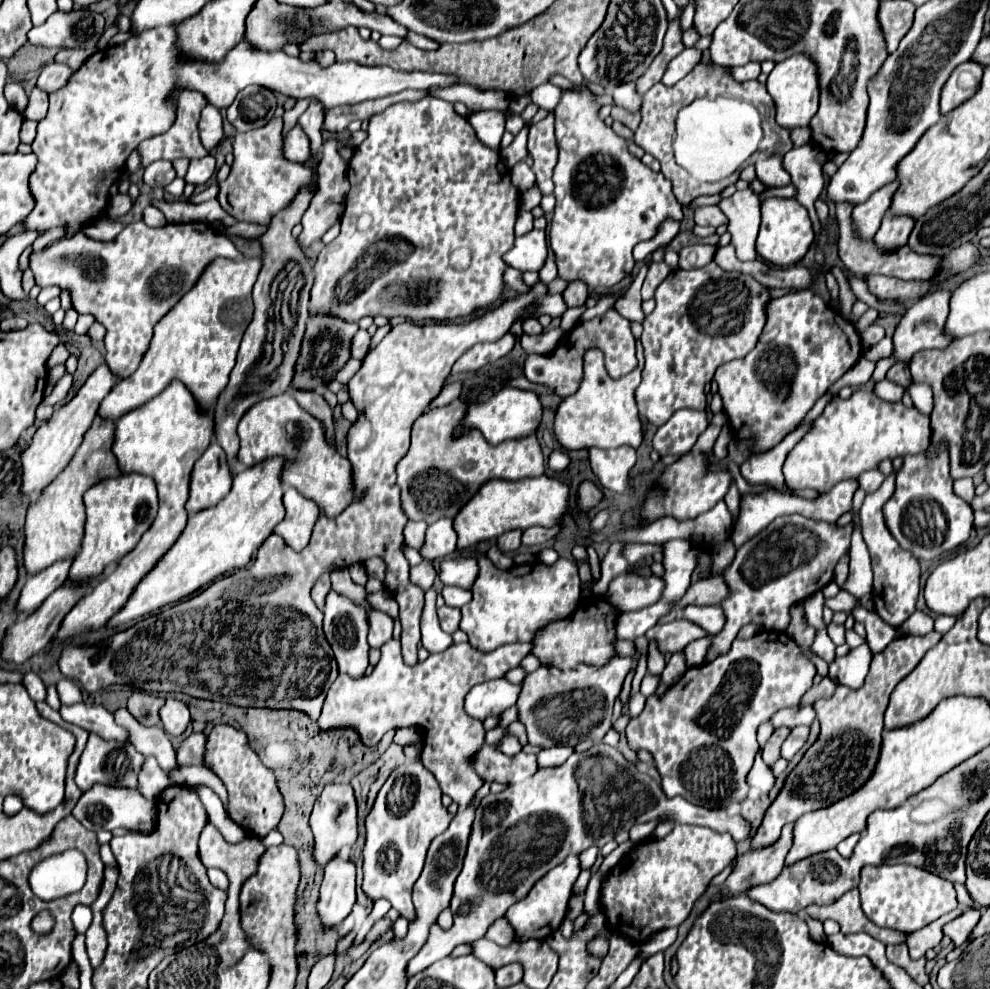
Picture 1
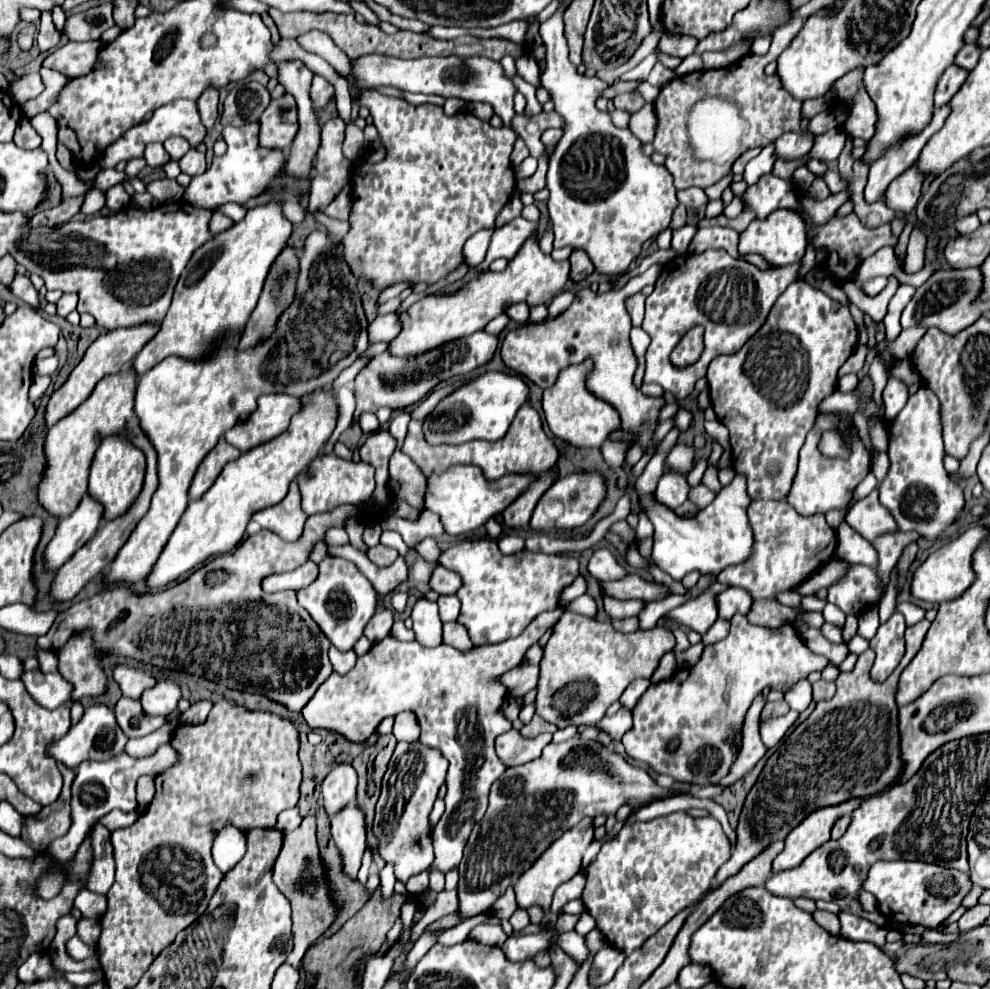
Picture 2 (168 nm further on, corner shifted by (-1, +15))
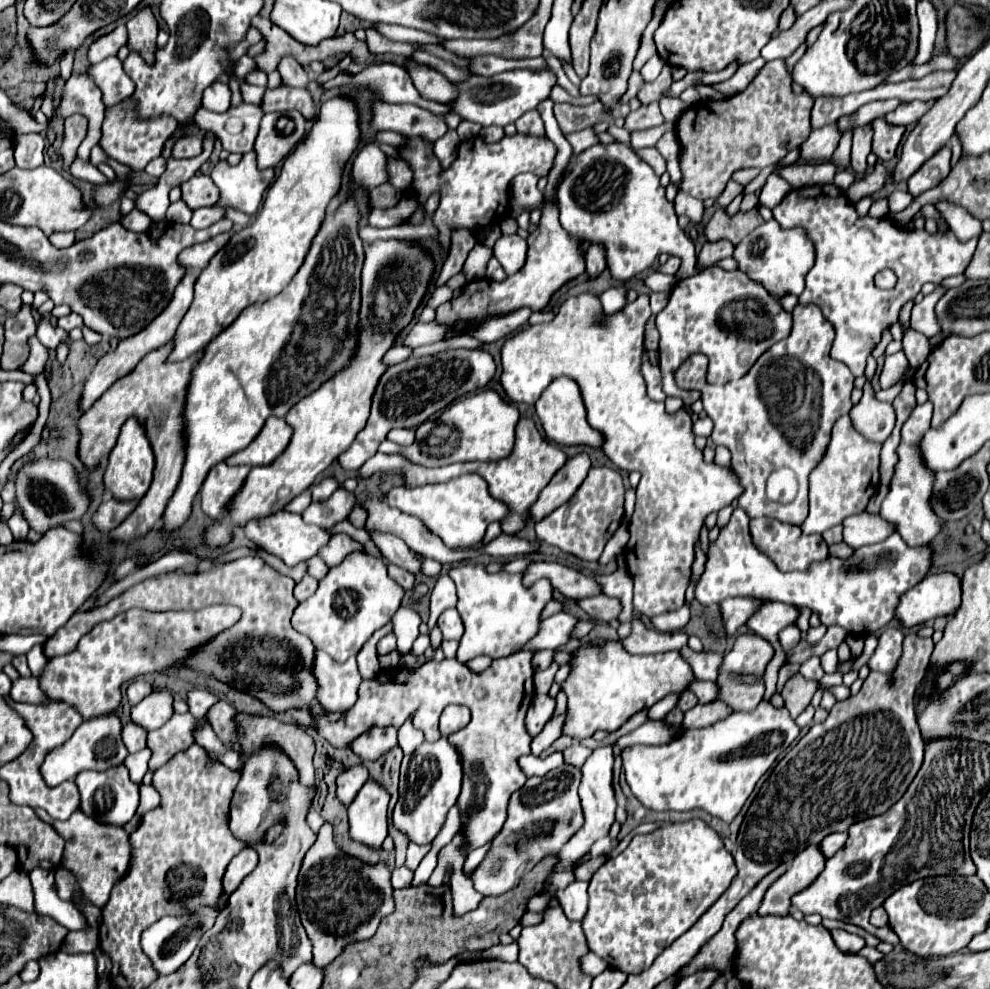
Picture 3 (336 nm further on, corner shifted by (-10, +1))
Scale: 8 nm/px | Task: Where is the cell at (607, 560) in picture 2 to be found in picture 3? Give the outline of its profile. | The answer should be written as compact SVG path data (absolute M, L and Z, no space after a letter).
M539 561L531 563L529 569L525 571L525 583L533 583L535 579L549 577L553 587L561 591L569 599L585 599L591 595L601 595L601 585L593 579L587 577L571 567L565 567L561 563L551 563L551 561Z

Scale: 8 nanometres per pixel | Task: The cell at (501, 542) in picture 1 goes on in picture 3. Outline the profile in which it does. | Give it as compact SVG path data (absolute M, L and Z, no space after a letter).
M585 453L569 459L561 467L561 471L555 473L551 483L539 493L539 499L529 507L531 521L535 521L535 523L541 521L553 509L557 509L567 499L571 499L575 495L575 491L579 489L579 485L583 483L583 479L587 477L589 467L591 467L591 461L589 461L589 457Z

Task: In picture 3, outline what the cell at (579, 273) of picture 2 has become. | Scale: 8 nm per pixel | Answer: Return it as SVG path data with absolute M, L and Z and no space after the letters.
M591 245L585 253L585 267L587 267L587 275L589 277L597 277L601 275L601 271L607 267L605 259L603 259L603 247L595 247Z

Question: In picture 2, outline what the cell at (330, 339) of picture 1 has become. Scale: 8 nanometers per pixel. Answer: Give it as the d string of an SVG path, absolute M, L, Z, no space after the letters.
M312 231L302 247L302 257L298 259L298 293L294 301L286 305L282 317L278 317L278 329L274 329L274 337L270 341L262 341L258 349L248 349L246 353L238 353L236 341L230 341L226 349L218 349L210 361L186 361L182 357L166 357L154 369L146 371L138 381L136 391L136 413L140 417L140 427L150 437L152 445L158 451L158 475L160 485L152 497L152 505L148 513L140 519L140 525L132 531L130 539L118 551L116 559L110 563L110 573L106 575L106 583L114 585L120 581L138 583L146 577L162 553L168 537L176 529L186 505L188 505L188 487L192 477L206 457L210 449L218 443L218 439L238 425L238 421L246 421L248 413L256 409L256 399L262 393L286 393L292 397L302 397L322 387L330 387L342 369L350 367L366 349L368 349L368 321L362 309L362 299L358 291L358 279L350 271L344 259L344 245L334 239L330 233Z

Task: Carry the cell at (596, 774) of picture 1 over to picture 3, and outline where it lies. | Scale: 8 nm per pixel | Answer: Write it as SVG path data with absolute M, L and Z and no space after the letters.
M569 763L549 771L543 777L529 777L509 799L507 821L493 837L491 847L479 867L473 871L473 887L483 897L499 897L519 885L521 877L529 873L543 857L557 855L561 847L583 827L583 807L577 789L581 769Z

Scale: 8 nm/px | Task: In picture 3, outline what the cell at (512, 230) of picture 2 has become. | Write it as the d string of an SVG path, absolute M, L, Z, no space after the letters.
M503 235L495 247L495 257L501 263L501 267L505 269L507 275L517 273L523 263L525 263L525 255L527 255L527 241L521 239L519 235Z

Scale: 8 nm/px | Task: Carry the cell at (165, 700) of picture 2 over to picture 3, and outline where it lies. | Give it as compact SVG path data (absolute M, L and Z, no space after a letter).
M153 691L139 705L131 707L131 721L147 731L161 729L173 717L173 695L169 691Z

